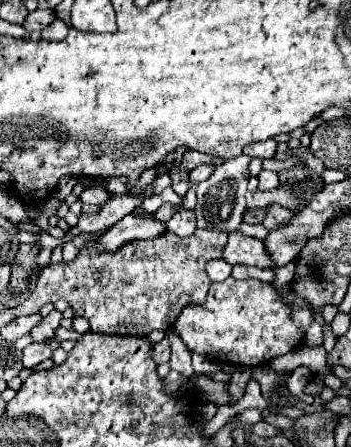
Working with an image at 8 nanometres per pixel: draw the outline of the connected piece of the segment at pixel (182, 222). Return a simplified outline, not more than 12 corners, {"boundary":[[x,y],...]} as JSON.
{"boundary":[[177,210],[166,228],[182,238],[195,232],[193,210]]}

